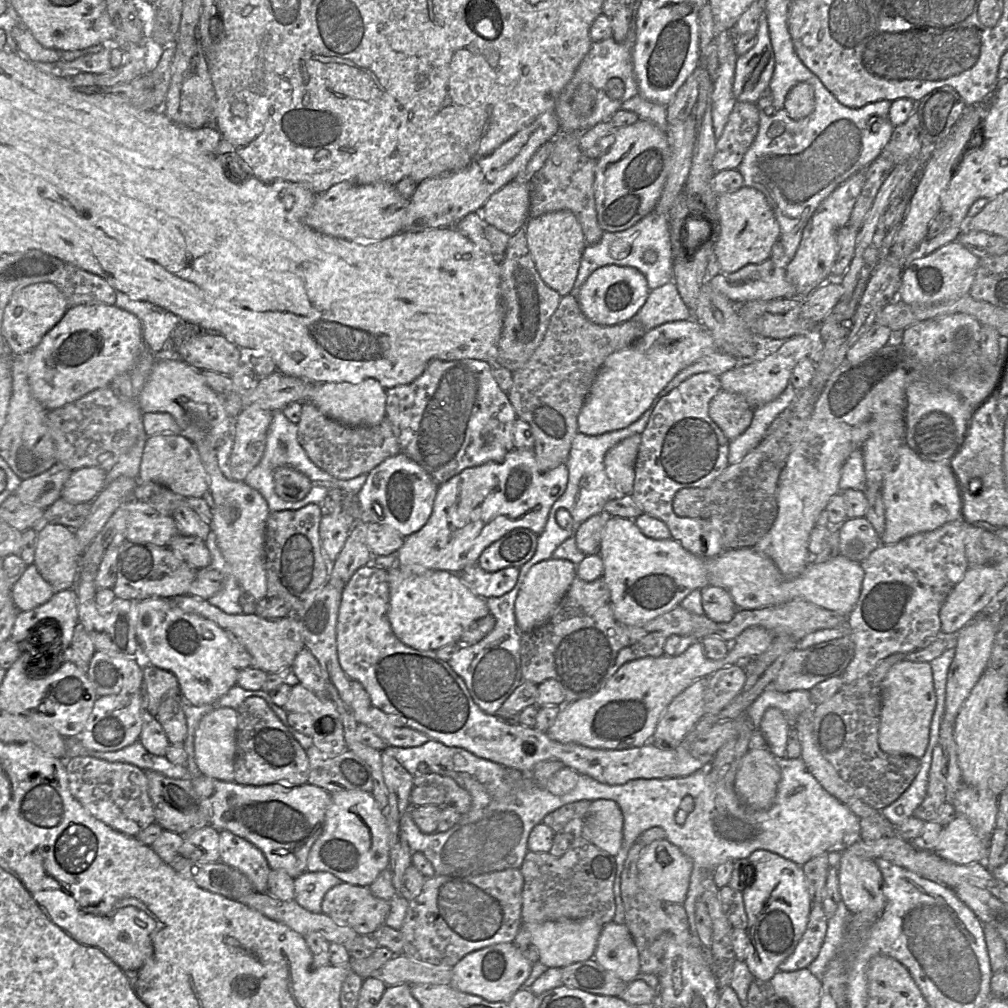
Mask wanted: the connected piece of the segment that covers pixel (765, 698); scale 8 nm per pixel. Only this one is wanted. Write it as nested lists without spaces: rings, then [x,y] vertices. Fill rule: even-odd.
[[[768,688],[745,711],[755,729],[759,726],[764,712],[770,707],[778,708],[791,727],[802,712],[812,711],[814,708],[808,690],[779,692]]]

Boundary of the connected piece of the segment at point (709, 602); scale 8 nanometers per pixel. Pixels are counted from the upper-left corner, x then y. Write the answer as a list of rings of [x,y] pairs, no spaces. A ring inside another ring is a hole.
[[[708,585],[700,589],[700,592],[702,607],[709,619],[718,623],[731,621],[738,608],[727,590]]]

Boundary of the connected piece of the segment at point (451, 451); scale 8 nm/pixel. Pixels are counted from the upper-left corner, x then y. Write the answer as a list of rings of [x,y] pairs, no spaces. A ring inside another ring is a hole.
[[[431,360],[413,382],[386,389],[386,392],[386,417],[393,425],[401,452],[419,464],[437,485],[464,469],[490,462],[501,463],[515,449],[513,434],[517,415],[507,393],[499,388],[493,378],[492,365],[486,361]]]

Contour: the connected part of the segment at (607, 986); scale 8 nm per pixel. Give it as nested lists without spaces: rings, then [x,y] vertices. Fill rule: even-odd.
[[[593,958],[562,968],[564,986],[594,995],[618,997],[628,984],[604,969]]]

